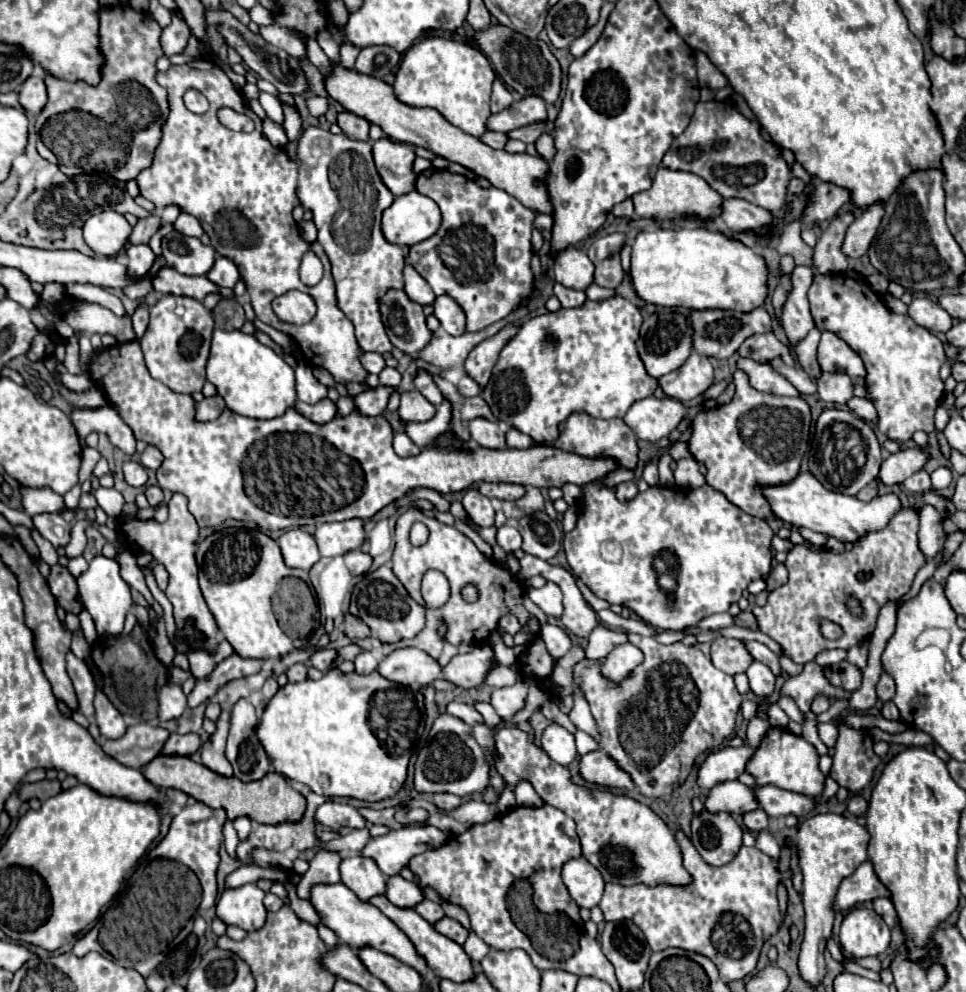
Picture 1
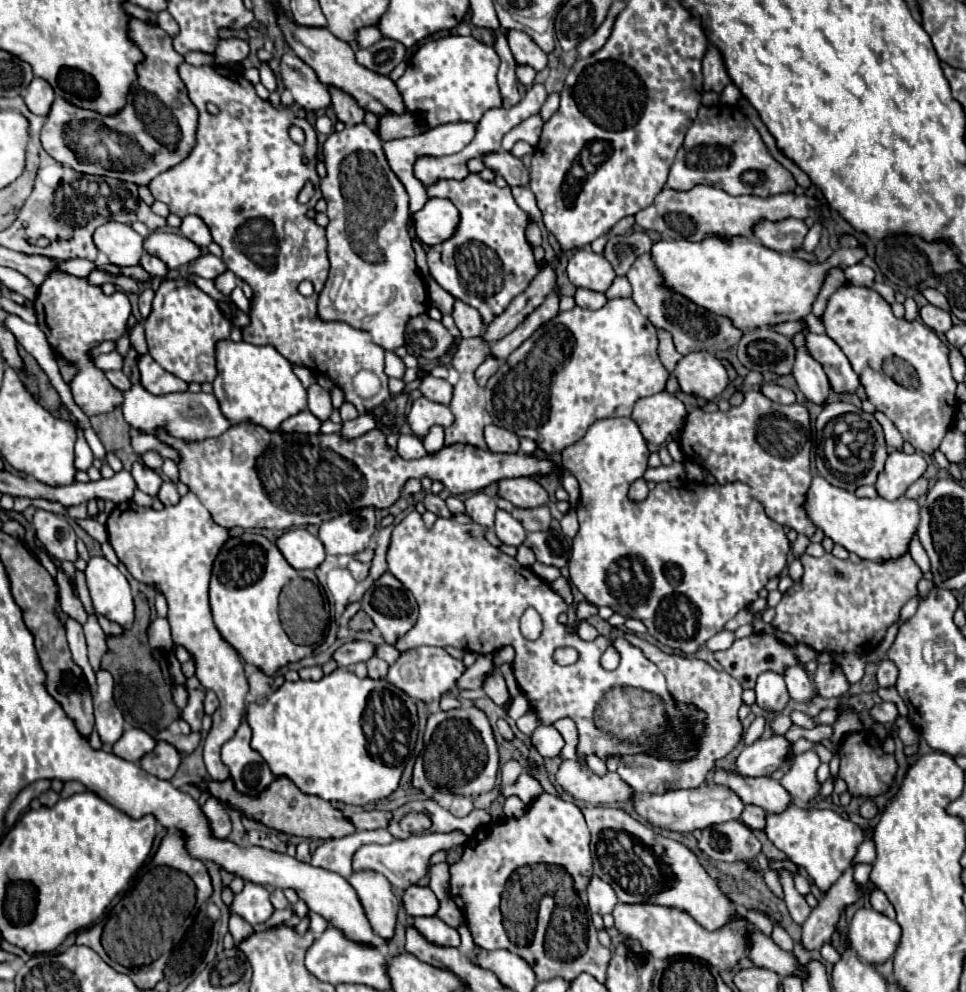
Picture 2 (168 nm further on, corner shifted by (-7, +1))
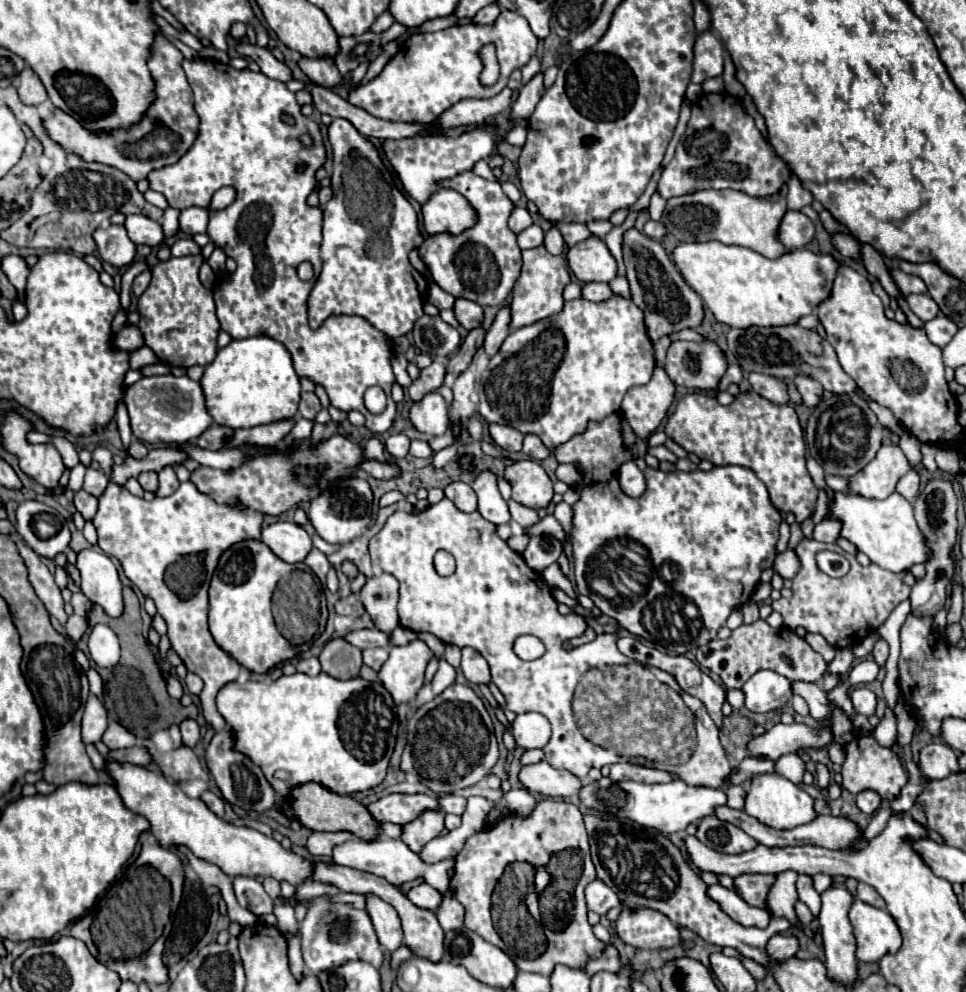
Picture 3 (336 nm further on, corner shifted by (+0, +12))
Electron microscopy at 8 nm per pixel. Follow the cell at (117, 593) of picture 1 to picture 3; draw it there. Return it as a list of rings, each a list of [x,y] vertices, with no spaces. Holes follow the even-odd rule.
[[[88,548],[78,552],[76,568],[82,576],[82,592],[84,596],[100,604],[110,616],[120,616],[124,610],[122,602],[122,584],[118,578],[118,570],[114,562],[100,550]]]

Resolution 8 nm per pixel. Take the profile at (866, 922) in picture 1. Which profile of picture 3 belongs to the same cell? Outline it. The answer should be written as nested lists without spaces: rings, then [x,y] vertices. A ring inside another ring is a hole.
[[[854,900],[850,922],[856,936],[856,958],[862,962],[878,962],[886,954],[896,954],[902,938],[892,916],[862,900]]]

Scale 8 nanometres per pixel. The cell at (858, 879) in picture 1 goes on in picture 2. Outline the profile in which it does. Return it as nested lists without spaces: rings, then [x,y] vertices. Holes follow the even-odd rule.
[[[847,869],[803,923],[803,947],[809,951],[821,949],[821,945],[831,939],[833,931],[837,929],[837,921],[845,913],[845,909],[873,891],[875,885],[871,881],[861,887],[853,881],[853,873]]]

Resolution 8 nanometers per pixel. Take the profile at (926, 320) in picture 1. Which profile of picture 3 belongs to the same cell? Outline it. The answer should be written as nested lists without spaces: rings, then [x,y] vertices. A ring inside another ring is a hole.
[[[910,294],[910,296],[906,298],[906,302],[908,302],[910,310],[912,310],[922,322],[928,322],[928,320],[936,318],[938,312],[940,312],[938,304],[936,304],[928,294]]]

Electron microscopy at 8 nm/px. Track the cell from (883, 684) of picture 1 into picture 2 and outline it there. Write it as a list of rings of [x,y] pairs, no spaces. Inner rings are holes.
[[[883,659],[877,667],[877,681],[879,687],[895,687],[897,681],[897,667],[889,659]]]

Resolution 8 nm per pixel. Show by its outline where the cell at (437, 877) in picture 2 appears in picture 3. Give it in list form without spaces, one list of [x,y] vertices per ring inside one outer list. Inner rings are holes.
[[[422,812],[414,822],[404,826],[402,840],[410,850],[420,852],[420,848],[426,842],[430,842],[432,838],[436,838],[442,830],[444,830],[444,814],[442,812]]]

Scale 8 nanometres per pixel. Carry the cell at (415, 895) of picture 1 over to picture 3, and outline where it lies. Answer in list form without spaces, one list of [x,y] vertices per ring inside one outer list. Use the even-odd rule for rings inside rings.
[[[426,882],[416,886],[416,888],[412,888],[408,892],[408,898],[418,908],[424,908],[424,910],[430,910],[430,912],[436,912],[440,908],[440,904],[442,904],[442,894],[436,888],[432,888],[430,884],[426,884]]]

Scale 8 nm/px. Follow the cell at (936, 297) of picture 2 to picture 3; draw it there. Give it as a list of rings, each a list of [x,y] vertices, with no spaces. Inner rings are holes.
[[[890,268],[890,276],[892,276],[892,280],[896,282],[896,286],[900,288],[900,292],[904,296],[908,296],[908,294],[924,294],[926,292],[926,284],[918,276],[906,274],[900,268]]]

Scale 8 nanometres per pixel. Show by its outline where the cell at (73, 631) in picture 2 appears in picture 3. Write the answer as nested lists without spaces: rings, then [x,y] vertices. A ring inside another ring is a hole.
[[[16,540],[18,552],[24,558],[24,564],[28,568],[28,580],[34,586],[38,598],[44,602],[44,606],[48,608],[48,612],[60,620],[60,624],[66,622],[66,612],[64,612],[64,600],[60,596],[60,590],[54,582],[54,576],[50,574],[50,570],[42,564],[40,556],[36,556],[36,552],[32,552],[32,548],[28,548],[24,544],[24,540]]]

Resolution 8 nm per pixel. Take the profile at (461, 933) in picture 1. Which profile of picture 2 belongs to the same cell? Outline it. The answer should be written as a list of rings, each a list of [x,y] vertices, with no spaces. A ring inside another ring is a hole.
[[[415,917],[413,925],[431,941],[437,945],[451,945],[451,947],[459,947],[461,945],[461,937],[457,933],[455,927],[449,927],[447,923],[443,923],[439,917]]]

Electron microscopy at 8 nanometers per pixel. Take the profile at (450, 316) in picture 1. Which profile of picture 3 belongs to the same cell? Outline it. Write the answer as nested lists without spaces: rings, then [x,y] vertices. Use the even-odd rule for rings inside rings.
[[[458,298],[456,304],[454,304],[454,312],[456,312],[456,318],[458,322],[466,328],[466,330],[474,330],[482,324],[484,320],[484,310],[480,304],[472,302],[472,300],[464,300],[464,298]]]

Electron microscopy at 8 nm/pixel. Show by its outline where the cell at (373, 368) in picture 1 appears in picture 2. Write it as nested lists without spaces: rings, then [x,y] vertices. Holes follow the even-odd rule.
[[[387,351],[387,353],[385,353],[385,373],[387,373],[389,377],[397,377],[397,379],[401,379],[403,373],[405,373],[403,361],[401,361],[393,351]]]

